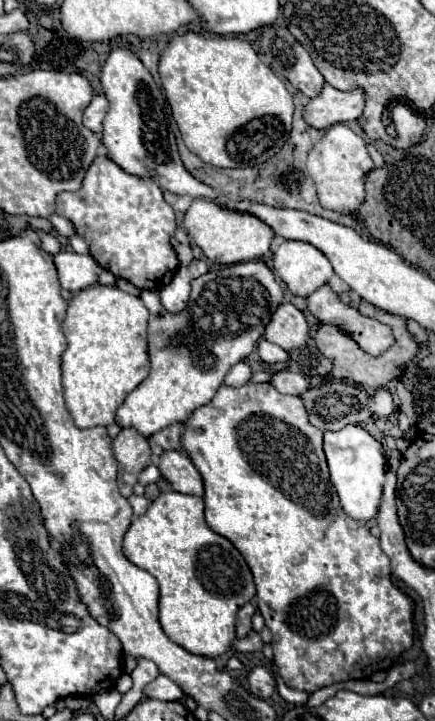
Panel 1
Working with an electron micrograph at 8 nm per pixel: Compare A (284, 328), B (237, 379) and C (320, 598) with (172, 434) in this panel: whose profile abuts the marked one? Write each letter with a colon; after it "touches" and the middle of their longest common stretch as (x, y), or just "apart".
A: apart
B: apart
C: touches (181, 436)

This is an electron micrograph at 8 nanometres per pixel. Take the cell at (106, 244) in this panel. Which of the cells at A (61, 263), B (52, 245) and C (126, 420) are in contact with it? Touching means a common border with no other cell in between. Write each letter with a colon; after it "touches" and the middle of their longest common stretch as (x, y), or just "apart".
A: touches (96, 261)
B: apart
C: touches (151, 290)

